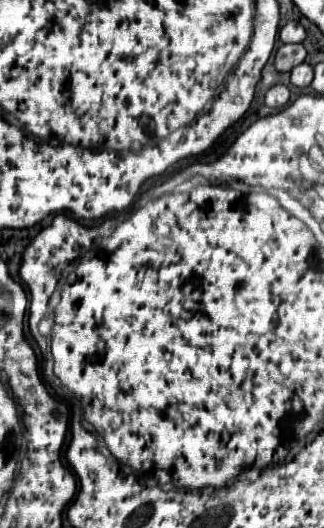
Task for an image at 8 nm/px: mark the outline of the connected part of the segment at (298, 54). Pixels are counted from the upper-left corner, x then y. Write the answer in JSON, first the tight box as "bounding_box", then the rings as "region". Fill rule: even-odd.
{"bounding_box":[274,44,306,72],"region":[[[282,44],[276,50],[274,66],[278,72],[290,72],[294,66],[302,64],[306,58],[306,50],[302,44]]]}

